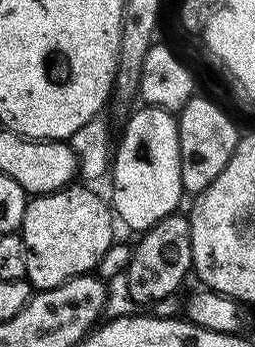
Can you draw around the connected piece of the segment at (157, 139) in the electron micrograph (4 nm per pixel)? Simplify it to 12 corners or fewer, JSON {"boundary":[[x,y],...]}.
{"boundary":[[142,105],[111,163],[111,206],[136,232],[183,199],[176,117]]}

